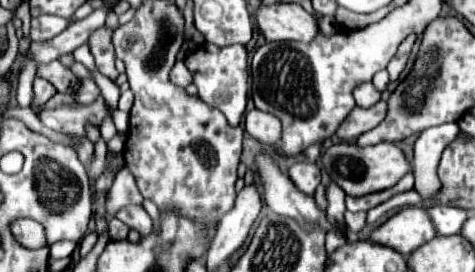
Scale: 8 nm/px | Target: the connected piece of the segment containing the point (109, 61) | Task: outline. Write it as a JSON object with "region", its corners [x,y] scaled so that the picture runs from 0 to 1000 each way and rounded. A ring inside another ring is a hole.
{"region":[[[225,96],[204,103],[187,147],[183,147],[192,199],[200,213],[200,235],[208,250],[213,272],[221,272],[225,287],[242,294],[251,279],[246,250],[242,250],[242,176],[238,176],[238,110]]]}

